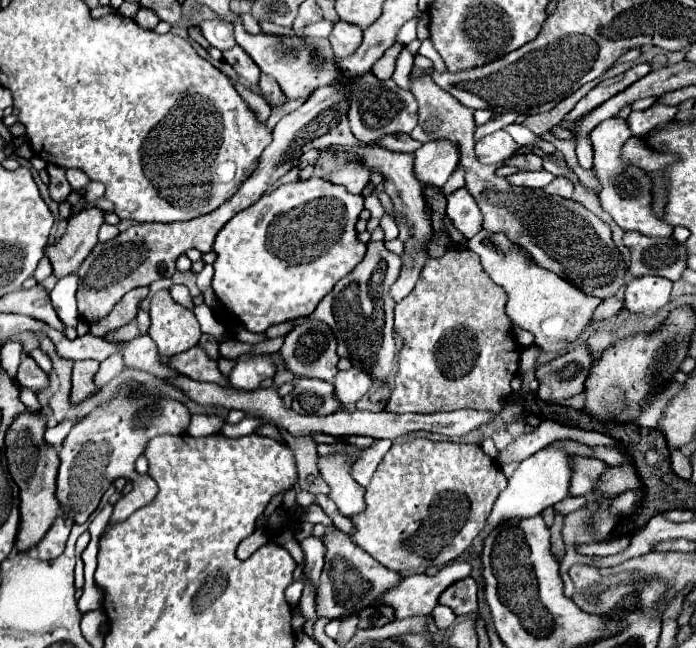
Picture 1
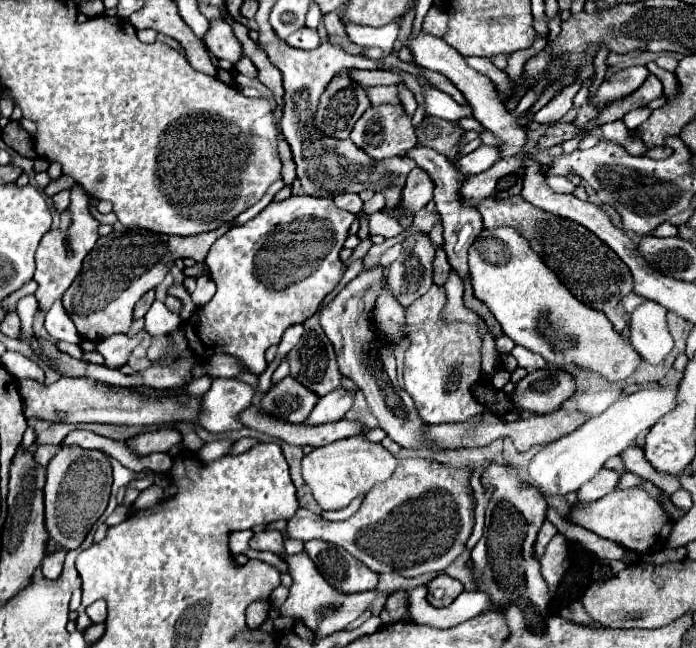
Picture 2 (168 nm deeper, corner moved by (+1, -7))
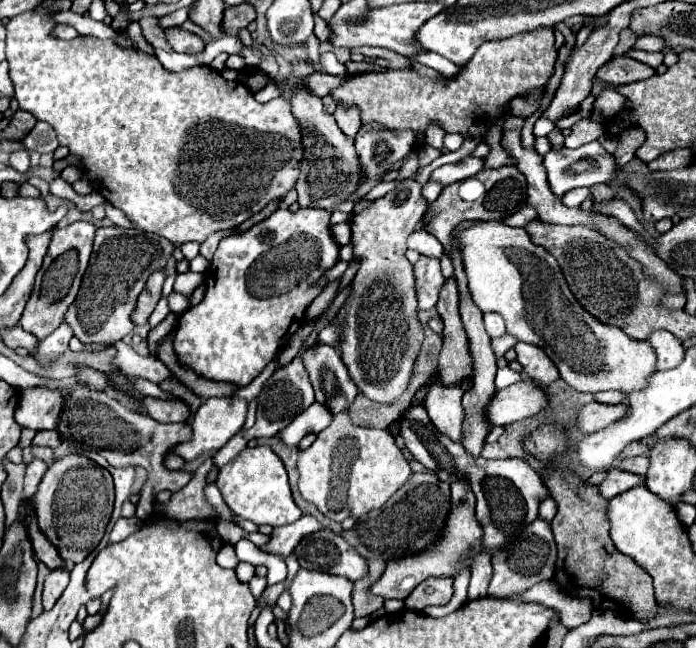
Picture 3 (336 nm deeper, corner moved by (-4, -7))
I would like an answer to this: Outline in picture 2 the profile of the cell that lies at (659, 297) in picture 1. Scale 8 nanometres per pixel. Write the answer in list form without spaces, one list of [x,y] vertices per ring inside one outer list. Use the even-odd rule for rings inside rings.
[[[642,299],[630,313],[630,343],[648,363],[662,363],[674,345],[666,325],[666,309],[652,299]]]

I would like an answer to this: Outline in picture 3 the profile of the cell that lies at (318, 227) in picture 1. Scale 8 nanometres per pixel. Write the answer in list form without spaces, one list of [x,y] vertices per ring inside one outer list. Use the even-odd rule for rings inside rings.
[[[277,209],[249,231],[221,239],[211,261],[211,273],[205,273],[203,301],[189,307],[177,323],[175,353],[183,367],[193,369],[203,379],[245,387],[277,357],[279,349],[299,329],[305,309],[321,293],[321,287],[313,287],[313,283],[339,261],[339,245],[331,235],[329,215],[323,209],[299,209],[297,213]]]

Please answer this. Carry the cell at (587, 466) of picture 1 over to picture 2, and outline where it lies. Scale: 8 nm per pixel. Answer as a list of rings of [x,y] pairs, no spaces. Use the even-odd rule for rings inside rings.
[[[600,469],[588,483],[584,483],[584,487],[580,487],[578,491],[578,501],[580,503],[590,503],[596,501],[604,495],[608,495],[610,491],[616,489],[618,483],[618,473],[610,471],[610,469]]]

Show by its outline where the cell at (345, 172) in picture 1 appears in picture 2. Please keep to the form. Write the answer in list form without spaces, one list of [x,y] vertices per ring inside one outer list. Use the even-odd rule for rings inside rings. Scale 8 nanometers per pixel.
[[[346,193],[346,195],[336,195],[334,203],[340,209],[348,209],[350,213],[360,213],[362,211],[362,199],[356,193]]]

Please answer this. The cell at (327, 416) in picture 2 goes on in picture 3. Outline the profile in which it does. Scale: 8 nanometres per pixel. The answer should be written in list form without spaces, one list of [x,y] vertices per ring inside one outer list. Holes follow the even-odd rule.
[[[313,403],[311,407],[307,407],[301,415],[297,415],[289,427],[285,427],[281,433],[277,433],[277,437],[281,439],[281,443],[285,447],[297,447],[299,441],[307,435],[307,433],[321,433],[329,423],[331,423],[331,413],[325,405],[321,403]]]

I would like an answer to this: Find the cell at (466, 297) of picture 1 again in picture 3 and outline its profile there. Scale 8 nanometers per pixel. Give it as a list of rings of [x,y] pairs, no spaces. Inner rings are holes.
[[[443,383],[429,385],[425,397],[425,409],[435,429],[441,435],[447,435],[451,441],[459,443],[463,435],[463,409],[461,409],[463,389],[459,385],[445,387]]]

